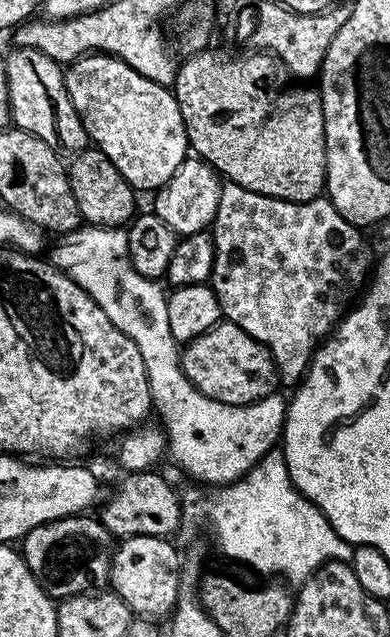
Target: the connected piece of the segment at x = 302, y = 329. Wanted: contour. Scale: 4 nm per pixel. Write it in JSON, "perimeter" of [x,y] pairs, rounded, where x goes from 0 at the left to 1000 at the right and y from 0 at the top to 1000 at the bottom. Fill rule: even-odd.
{"perimeter":[[[587,286],[569,290],[564,323],[544,353],[549,427],[536,447],[564,474],[572,498],[690,546],[726,604],[772,603],[805,548],[856,520],[890,488],[897,458],[915,460],[918,446],[936,447],[951,432],[949,389],[918,364],[926,363],[892,350],[841,311],[751,320],[626,298],[626,292]]]}

